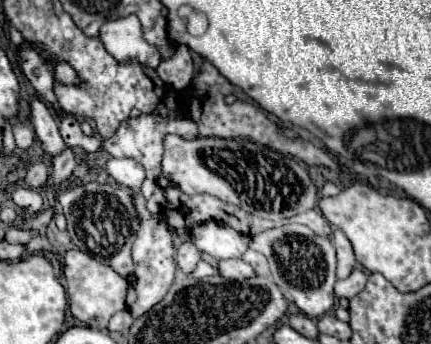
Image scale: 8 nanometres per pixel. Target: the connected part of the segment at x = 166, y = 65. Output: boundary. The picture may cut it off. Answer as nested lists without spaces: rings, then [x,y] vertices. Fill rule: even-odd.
[[[178,46],[176,54],[170,60],[162,60],[156,72],[176,92],[184,92],[194,80],[194,64],[189,48]]]

